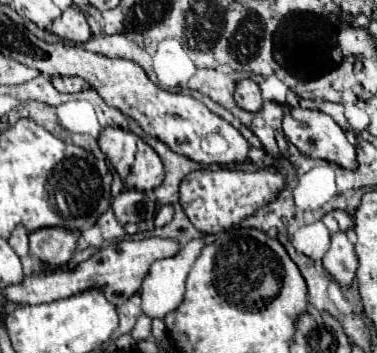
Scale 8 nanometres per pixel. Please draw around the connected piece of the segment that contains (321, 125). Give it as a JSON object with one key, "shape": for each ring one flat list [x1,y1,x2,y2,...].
{"shape":[[291,108,285,114,283,120,283,132,289,140,289,124,309,124,309,134,317,136,317,148,311,150,311,158,321,158,327,162,333,162,341,168,355,170,357,168,357,156,355,146,349,144,343,130,331,120,331,116,319,112,319,110,303,110,303,108]]}

